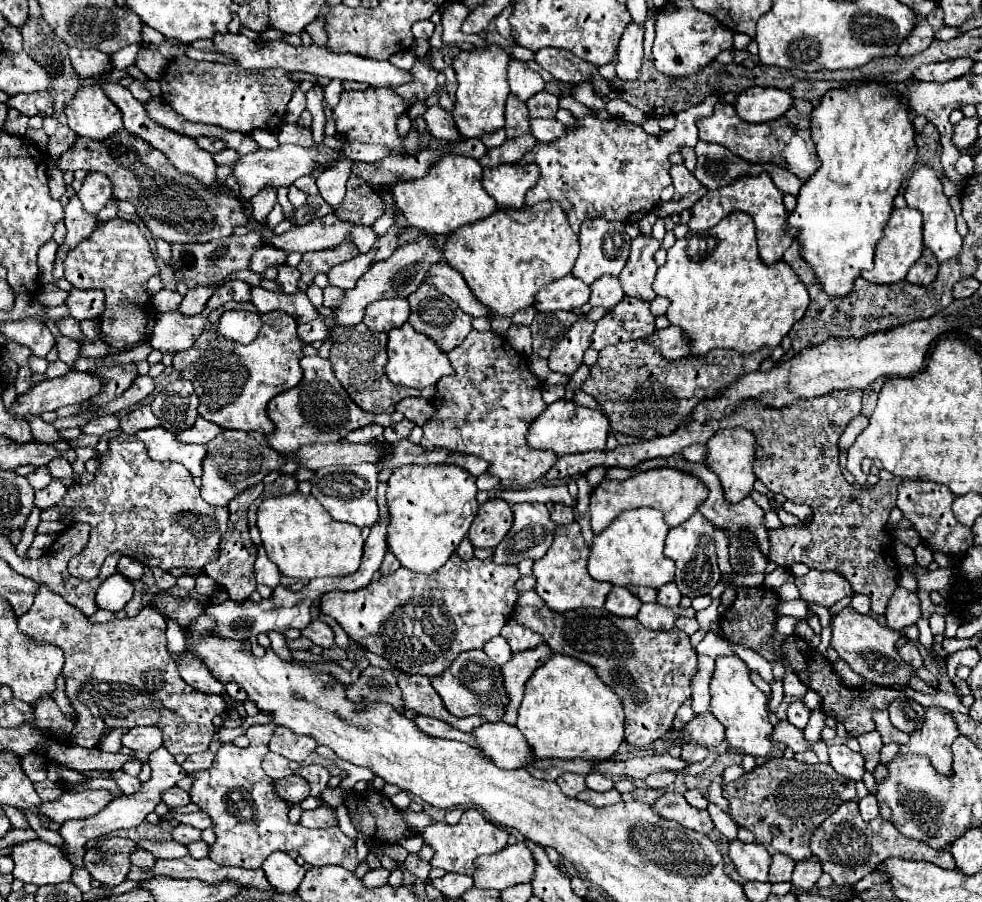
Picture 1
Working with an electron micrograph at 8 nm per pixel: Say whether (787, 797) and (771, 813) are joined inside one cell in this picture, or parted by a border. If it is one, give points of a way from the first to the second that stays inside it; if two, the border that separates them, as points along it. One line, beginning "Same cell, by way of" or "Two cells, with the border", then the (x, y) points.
Same cell, by way of (779, 807)

